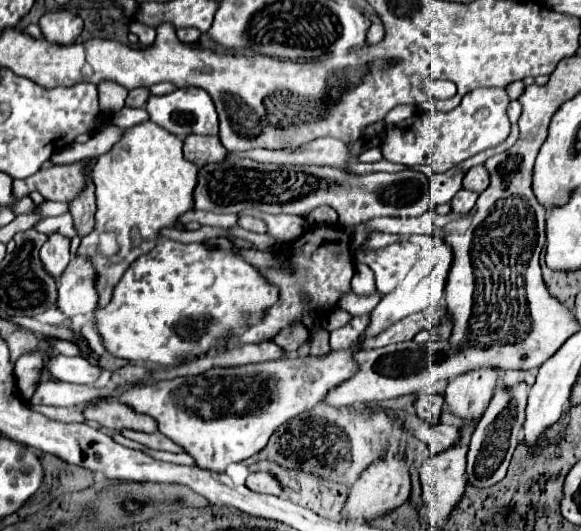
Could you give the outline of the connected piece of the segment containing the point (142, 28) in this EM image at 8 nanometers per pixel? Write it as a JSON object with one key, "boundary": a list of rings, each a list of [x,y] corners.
{"boundary":[[[131,22],[129,32],[133,32],[141,44],[153,44],[153,40],[155,40],[155,28],[141,24],[141,22]]]}

